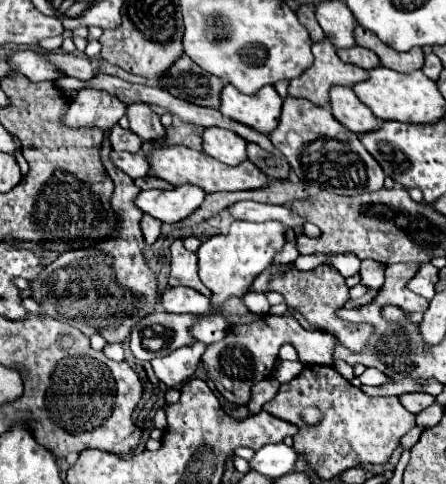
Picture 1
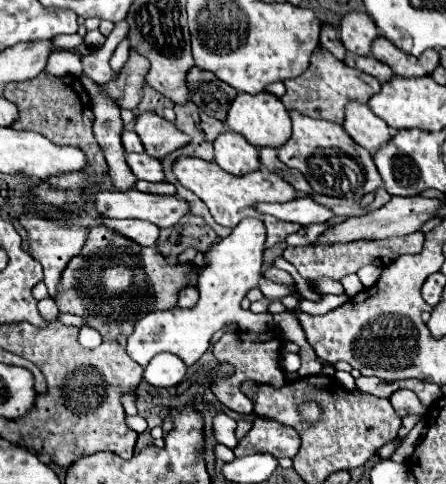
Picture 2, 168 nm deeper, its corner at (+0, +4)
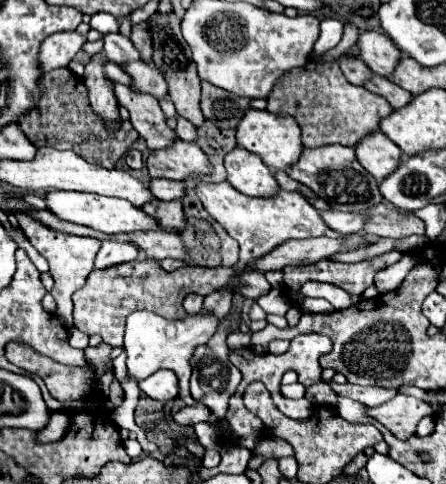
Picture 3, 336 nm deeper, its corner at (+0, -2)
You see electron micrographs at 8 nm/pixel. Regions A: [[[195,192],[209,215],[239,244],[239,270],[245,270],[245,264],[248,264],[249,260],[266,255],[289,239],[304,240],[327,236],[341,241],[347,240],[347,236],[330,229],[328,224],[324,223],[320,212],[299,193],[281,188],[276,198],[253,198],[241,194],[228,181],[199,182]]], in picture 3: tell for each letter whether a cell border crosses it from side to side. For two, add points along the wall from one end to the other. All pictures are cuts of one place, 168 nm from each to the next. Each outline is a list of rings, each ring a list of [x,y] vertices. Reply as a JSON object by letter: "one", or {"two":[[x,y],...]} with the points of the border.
{"A":"one"}

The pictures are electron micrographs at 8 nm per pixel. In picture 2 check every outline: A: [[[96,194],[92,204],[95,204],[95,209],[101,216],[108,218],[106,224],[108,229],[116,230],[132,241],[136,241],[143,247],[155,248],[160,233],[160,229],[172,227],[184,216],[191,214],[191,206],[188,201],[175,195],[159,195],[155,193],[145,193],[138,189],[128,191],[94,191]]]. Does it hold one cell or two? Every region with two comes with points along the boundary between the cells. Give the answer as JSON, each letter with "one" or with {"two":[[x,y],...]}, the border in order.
{"A":{"two":[[108,219],[139,218],[148,220],[160,228]]}}

